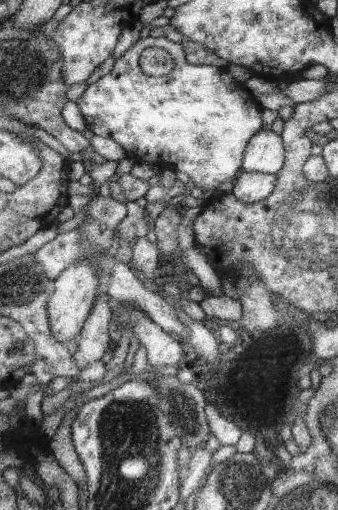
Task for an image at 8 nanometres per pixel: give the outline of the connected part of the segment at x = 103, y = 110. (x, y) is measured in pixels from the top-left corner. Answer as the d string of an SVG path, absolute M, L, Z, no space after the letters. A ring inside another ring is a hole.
M148 36L146 38L141 38L133 47L130 47L122 56L119 56L116 59L116 63L114 63L114 67L112 70L106 74L104 77L99 79L96 83L92 83L88 85L86 91L78 100L76 101L77 106L82 112L82 116L85 120L85 126L88 130L91 130L96 136L103 136L104 138L113 138L126 152L128 152L127 156L135 163L142 163L143 161L148 162L148 164L155 164L161 168L161 170L170 169L173 171L186 172L188 176L191 178L191 181L194 183L194 186L198 188L202 188L203 190L203 198L204 204L208 203L208 201L218 194L218 187L223 182L228 182L229 180L235 179L240 175L240 172L244 169L244 154L245 150L249 146L249 141L252 140L253 136L256 133L260 133L262 128L267 128L264 126L264 122L262 122L262 107L258 106L256 102L254 102L254 98L250 96L250 92L248 90L244 90L238 82L236 82L235 78L232 78L231 74L228 72L224 72L224 69L216 68L214 65L194 65L188 64L186 60L184 60L184 48L180 46L180 44L176 44L176 42L170 41L166 37L152 37ZM148 47L160 47L164 50L167 50L174 59L176 66L174 70L168 74L168 76L148 76L142 72L139 58L142 50Z

